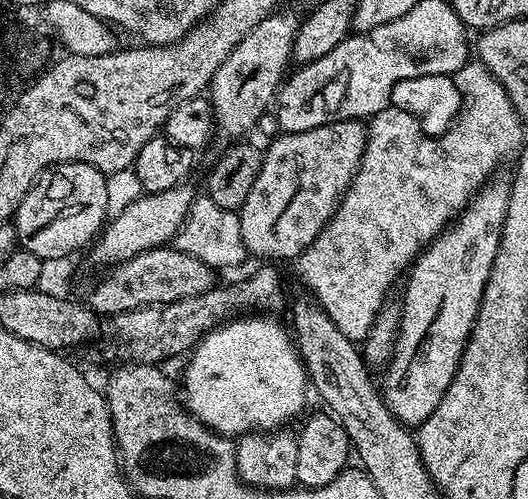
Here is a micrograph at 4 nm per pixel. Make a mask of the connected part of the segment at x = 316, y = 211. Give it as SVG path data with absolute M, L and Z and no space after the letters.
M363 121L328 123L322 124L321 127L312 128L310 131L294 132L293 134L280 132L277 135L277 138L269 144L268 150L266 146L266 149L263 151L264 163L258 172L258 180L254 180L254 188L250 188L250 196L246 196L246 200L238 211L240 215L238 237L243 249L249 255L252 253L257 254L260 258L264 258L260 260L272 260L268 258L288 258L288 260L294 260L307 246L314 244L314 240L322 232L322 228L326 228L326 224L334 216L336 206L340 203L340 197L348 190L348 186L352 182L352 177L356 174L356 169L360 166L360 161L366 148L366 140L368 139L368 131Z

